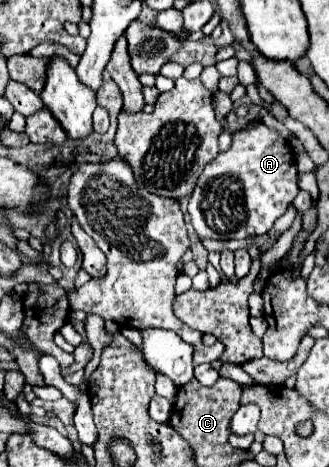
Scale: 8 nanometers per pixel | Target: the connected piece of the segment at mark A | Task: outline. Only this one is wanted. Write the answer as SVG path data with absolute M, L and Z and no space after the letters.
M262 122L250 126L242 134L234 134L232 146L218 154L212 162L206 164L204 172L200 174L196 188L192 192L188 214L192 220L192 226L200 238L214 238L214 240L240 240L248 236L266 234L276 218L280 218L288 204L298 194L298 170L296 170L296 156L292 152L292 146L288 140L284 140L278 132L266 128Z

